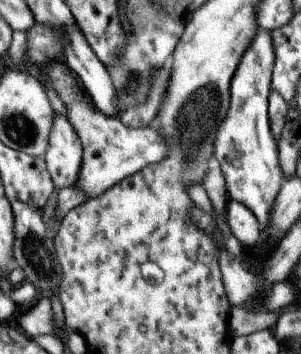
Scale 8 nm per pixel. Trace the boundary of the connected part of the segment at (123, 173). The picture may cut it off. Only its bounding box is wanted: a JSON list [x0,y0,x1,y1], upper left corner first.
[48,59,167,199]

